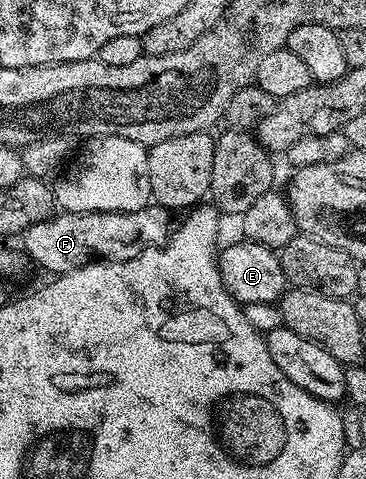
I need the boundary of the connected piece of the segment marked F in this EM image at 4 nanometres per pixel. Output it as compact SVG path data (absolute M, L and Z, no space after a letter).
M154 203L148 204L147 208L142 209L141 211L129 211L128 213L69 213L66 211L60 212L58 215L52 216L50 220L33 223L31 227L25 230L21 234L21 241L23 241L23 245L21 244L21 249L24 254L32 262L35 261L40 265L43 269L48 269L48 274L58 275L61 273L68 273L69 271L73 271L74 269L79 269L83 265L89 265L92 261L128 261L129 259L133 259L137 255L141 255L148 249L148 247L162 247L167 244L168 236L173 228L173 220L171 221L172 214L168 212L168 210L164 209L162 205L156 205Z

